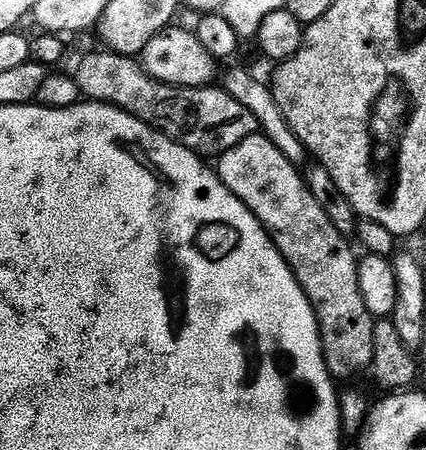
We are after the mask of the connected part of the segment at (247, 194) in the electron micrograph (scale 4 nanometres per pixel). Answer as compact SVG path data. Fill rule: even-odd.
M263 134L244 138L244 142L232 146L232 150L216 160L218 177L266 227L314 307L327 370L335 378L354 376L372 365L375 317L370 315L368 306L364 306L360 294L358 260L350 249L351 241L328 222L328 214L320 210L320 202L312 198L298 169L299 165L285 157Z

